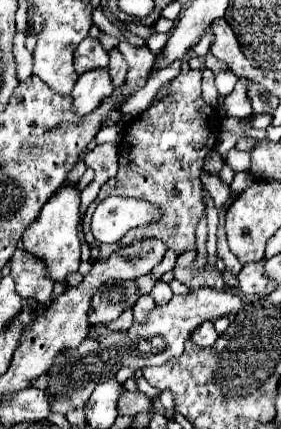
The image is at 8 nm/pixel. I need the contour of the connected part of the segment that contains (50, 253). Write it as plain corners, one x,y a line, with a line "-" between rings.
62,187
56,191
50,201
44,205
36,221
26,229
22,241
24,249
32,253
38,261
42,261
48,269
48,277
54,283
68,285
68,273
76,273
80,265
80,237
78,237
78,223
80,223
80,189
78,187

